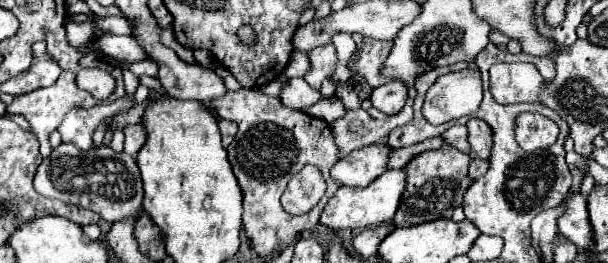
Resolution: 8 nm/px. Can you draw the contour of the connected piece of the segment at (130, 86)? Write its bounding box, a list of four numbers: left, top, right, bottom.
[121,64,139,96]

